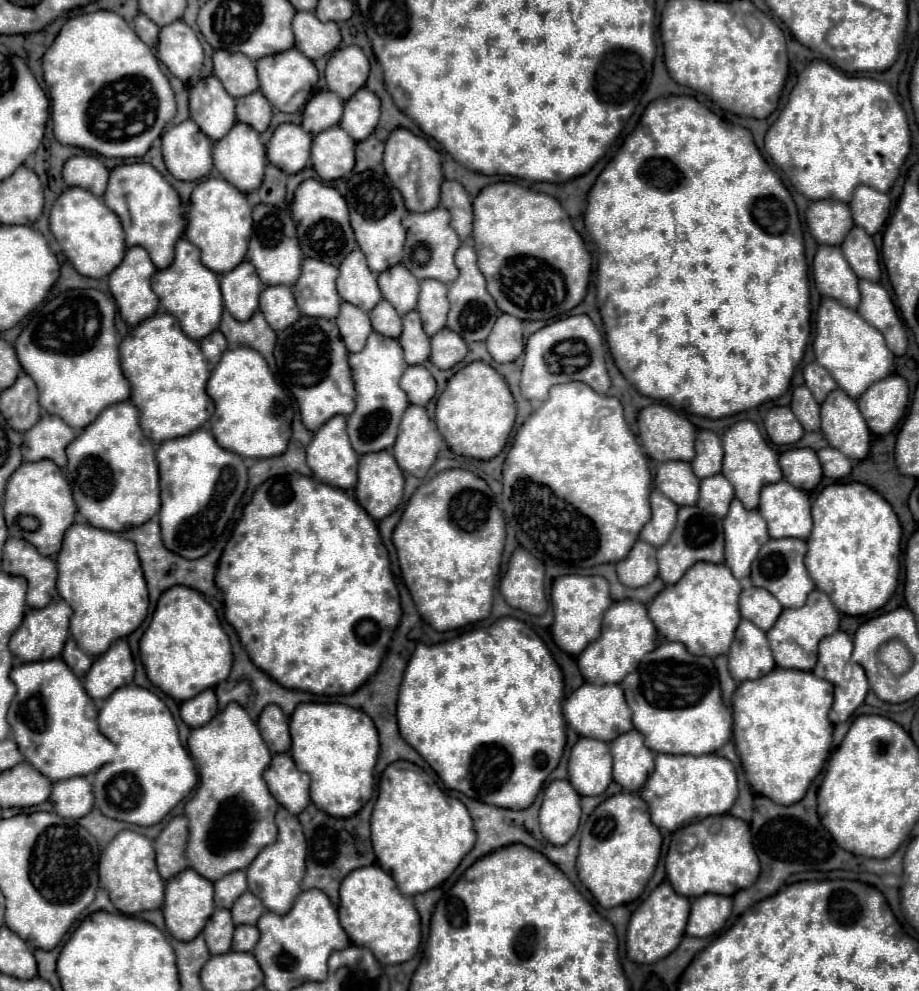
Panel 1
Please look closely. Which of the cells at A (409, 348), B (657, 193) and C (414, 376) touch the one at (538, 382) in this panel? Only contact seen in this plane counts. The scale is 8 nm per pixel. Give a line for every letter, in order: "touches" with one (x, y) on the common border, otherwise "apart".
A: apart
B: touches (604, 342)
C: apart

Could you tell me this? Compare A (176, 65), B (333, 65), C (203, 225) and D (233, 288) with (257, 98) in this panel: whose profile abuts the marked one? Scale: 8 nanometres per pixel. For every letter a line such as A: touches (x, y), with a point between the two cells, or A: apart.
A: apart
B: apart
C: apart
D: apart

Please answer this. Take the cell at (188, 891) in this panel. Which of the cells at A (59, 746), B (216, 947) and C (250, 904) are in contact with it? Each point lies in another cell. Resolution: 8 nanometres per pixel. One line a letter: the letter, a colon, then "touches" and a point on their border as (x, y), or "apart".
A: apart
B: touches (206, 921)
C: apart

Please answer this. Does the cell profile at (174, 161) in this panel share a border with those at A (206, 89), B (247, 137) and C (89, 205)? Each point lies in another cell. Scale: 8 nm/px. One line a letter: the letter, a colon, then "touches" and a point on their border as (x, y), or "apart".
A: touches (201, 129)
B: touches (213, 162)
C: apart

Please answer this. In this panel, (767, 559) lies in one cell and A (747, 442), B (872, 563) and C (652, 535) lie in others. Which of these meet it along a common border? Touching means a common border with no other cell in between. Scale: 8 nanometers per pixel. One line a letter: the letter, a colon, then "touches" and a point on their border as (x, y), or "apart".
A: apart
B: touches (806, 566)
C: apart

